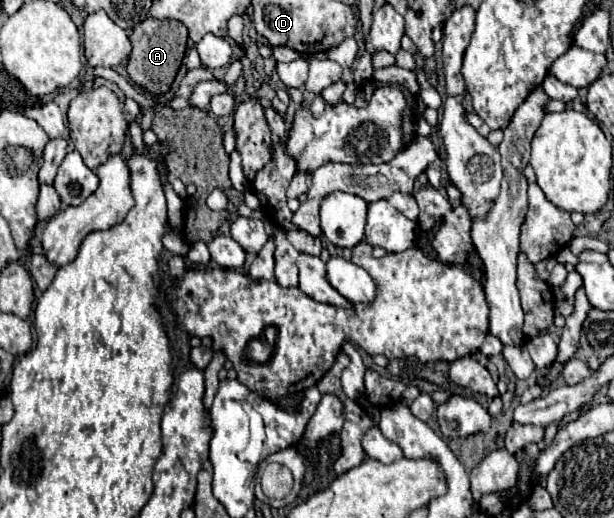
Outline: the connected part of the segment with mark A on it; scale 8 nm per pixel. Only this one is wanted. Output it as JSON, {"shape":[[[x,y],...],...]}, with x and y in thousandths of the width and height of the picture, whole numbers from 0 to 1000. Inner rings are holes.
{"shape":[[[239,33],[226,48],[217,52],[217,60],[210,64],[210,75],[217,87],[217,98],[213,98],[210,122],[207,122],[207,141],[210,141],[213,156],[226,160],[252,187],[269,183],[288,145],[288,133],[298,122],[298,110],[301,110],[305,52],[288,37],[265,37],[262,41],[262,37]]]}

